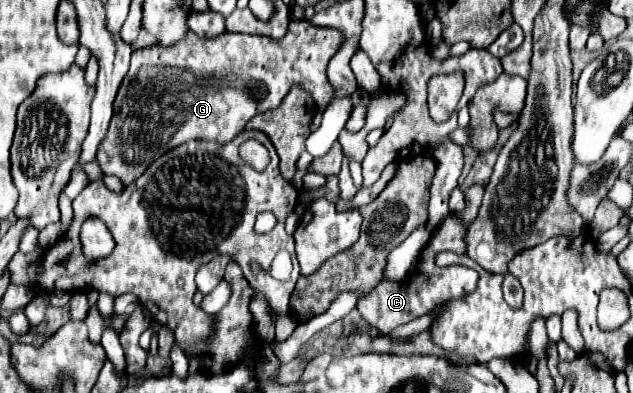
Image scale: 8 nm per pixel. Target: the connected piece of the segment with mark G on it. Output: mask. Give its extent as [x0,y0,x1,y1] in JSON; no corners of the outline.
[97,20,345,186]

